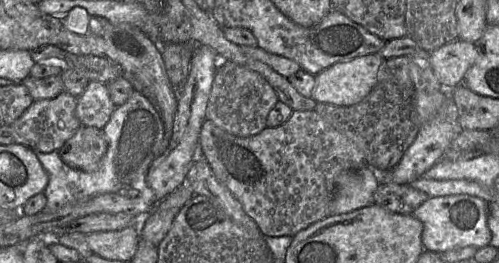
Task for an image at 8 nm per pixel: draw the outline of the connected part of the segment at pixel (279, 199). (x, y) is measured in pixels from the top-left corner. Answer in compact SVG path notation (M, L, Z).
M314 110L293 111L282 125L266 127L249 137L232 135L206 118L201 126L198 144L217 179L238 199L261 233L269 237L294 236L309 225L331 216L330 203L339 175L366 165L358 147Z

